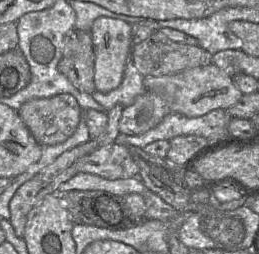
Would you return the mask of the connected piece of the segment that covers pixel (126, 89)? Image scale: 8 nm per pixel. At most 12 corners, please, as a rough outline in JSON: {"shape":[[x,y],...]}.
{"shape":[[131,50],[120,86],[91,96],[108,112],[146,92]]}

